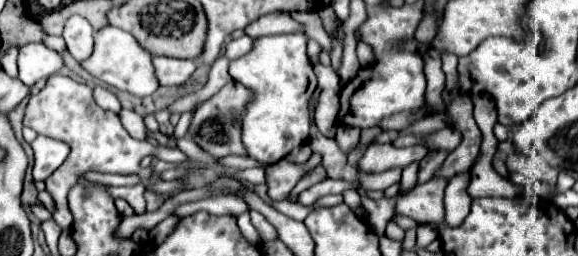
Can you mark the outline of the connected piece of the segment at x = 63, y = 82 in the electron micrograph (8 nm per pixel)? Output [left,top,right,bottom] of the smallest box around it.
[23,75,187,231]

